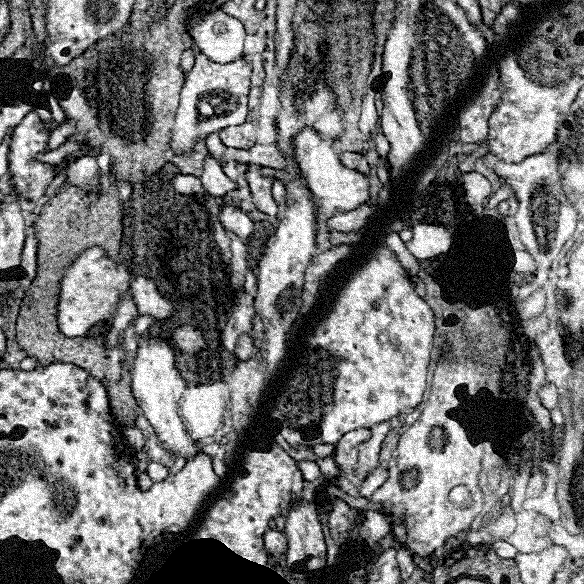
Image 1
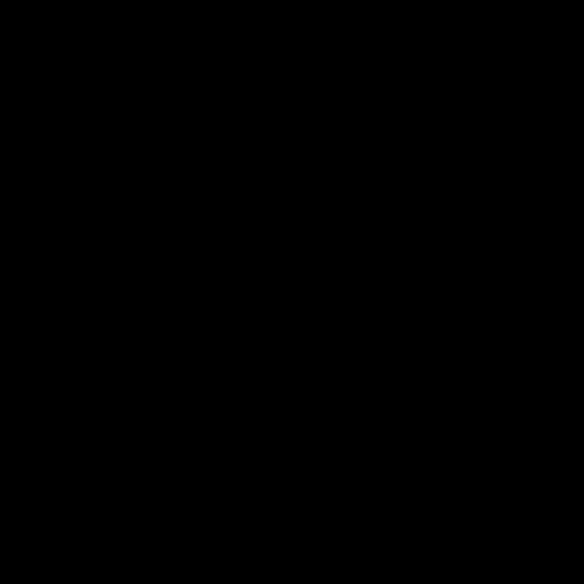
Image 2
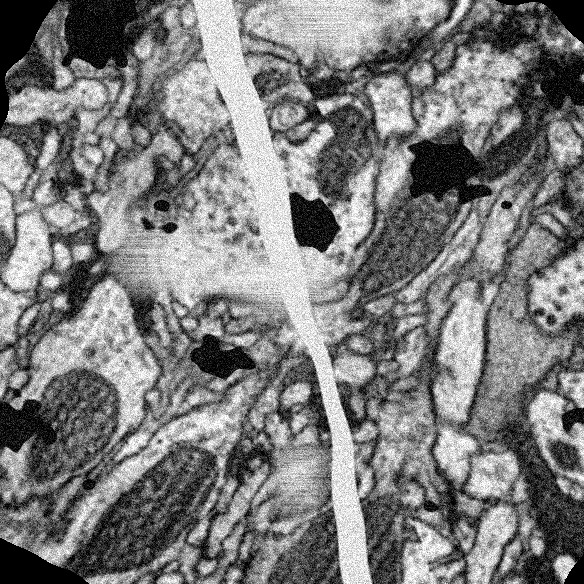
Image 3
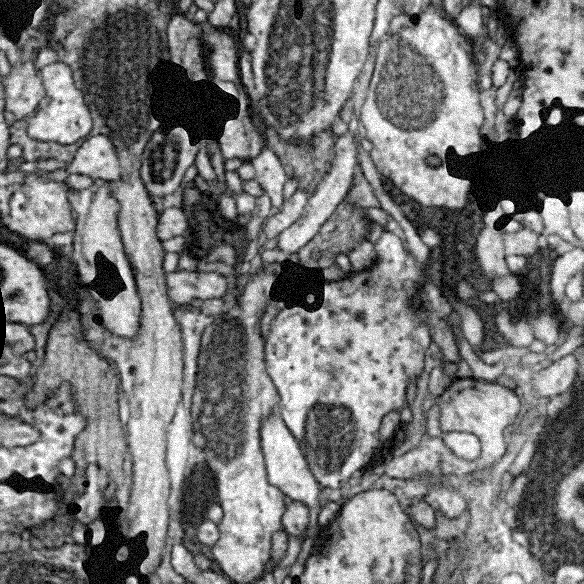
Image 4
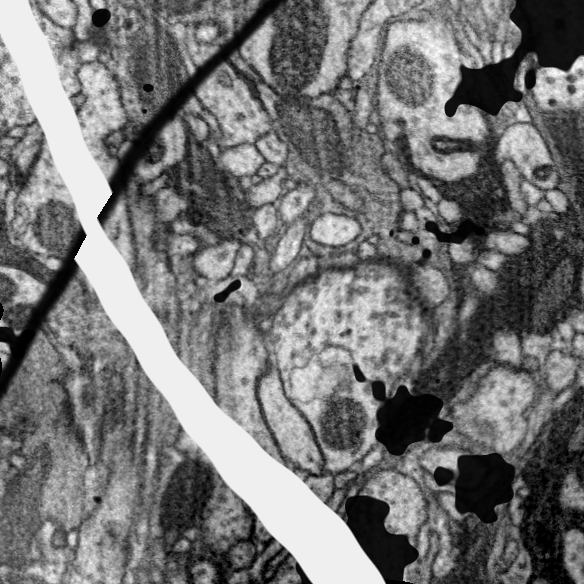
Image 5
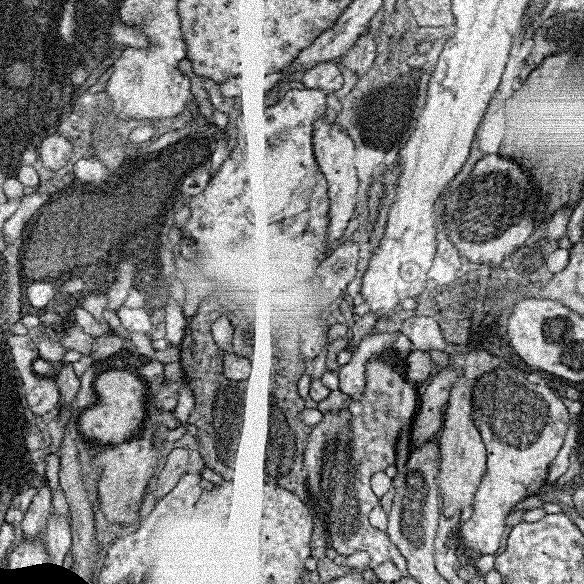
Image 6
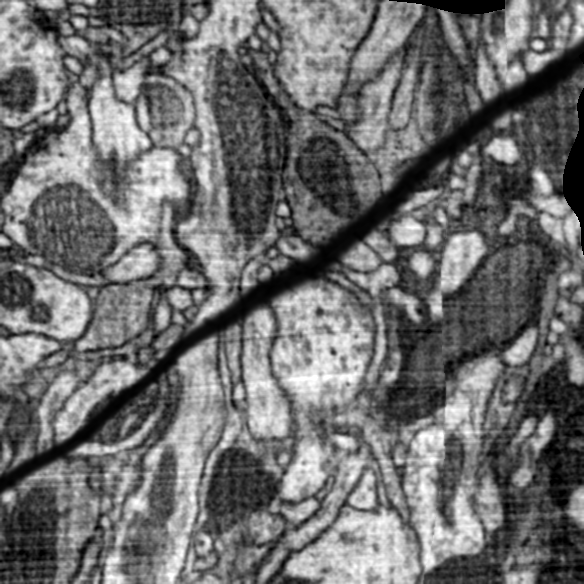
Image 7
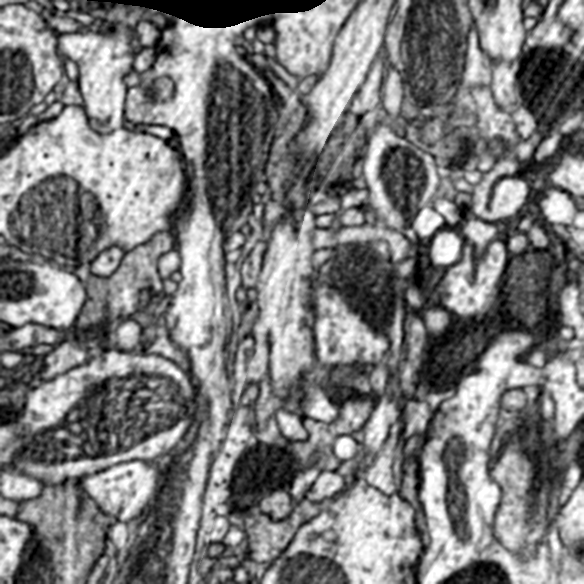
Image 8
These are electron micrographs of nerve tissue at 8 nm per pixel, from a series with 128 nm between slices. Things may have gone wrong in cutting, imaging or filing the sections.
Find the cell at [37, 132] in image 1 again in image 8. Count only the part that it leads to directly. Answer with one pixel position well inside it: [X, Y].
[9, 55]

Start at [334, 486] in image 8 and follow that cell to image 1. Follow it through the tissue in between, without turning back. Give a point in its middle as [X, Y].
[275, 543]

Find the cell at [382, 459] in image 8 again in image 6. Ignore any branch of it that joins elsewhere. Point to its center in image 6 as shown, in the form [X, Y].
[231, 88]

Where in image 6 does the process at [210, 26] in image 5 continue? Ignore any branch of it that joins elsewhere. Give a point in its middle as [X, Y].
[387, 571]

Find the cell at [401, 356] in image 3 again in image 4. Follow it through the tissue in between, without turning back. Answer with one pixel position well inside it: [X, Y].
[182, 287]

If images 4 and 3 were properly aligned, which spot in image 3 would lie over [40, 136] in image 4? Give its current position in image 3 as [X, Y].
[441, 541]

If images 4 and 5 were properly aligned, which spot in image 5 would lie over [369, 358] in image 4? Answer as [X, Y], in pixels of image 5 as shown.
[376, 344]

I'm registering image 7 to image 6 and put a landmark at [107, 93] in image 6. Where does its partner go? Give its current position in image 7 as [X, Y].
[478, 445]

